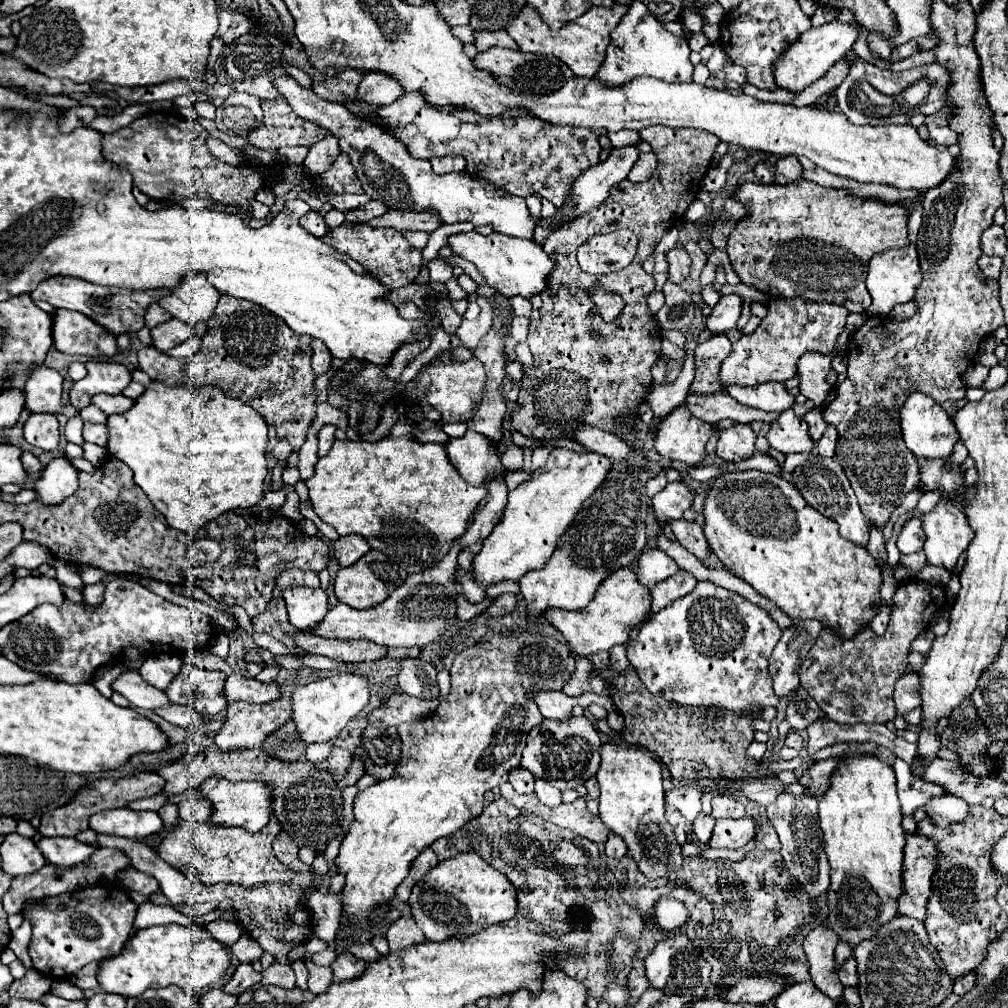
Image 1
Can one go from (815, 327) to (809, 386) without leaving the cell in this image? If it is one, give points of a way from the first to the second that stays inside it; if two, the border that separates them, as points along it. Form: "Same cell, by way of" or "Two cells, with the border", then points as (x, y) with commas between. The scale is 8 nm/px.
Two cells, with the border (797, 376), (797, 365), (799, 359), (804, 354), (808, 352), (819, 352), (823, 355), (833, 354), (838, 338), (846, 330)

